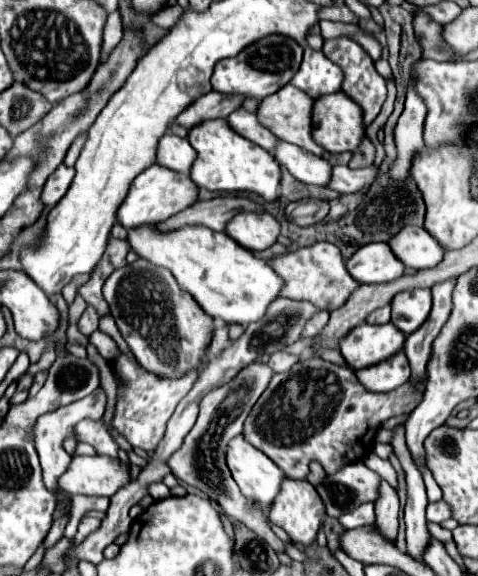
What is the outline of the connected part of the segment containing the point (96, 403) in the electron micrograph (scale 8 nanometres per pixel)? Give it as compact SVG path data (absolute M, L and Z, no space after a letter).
M97 388L95 392L91 392L87 398L81 398L69 406L63 406L63 408L57 408L55 412L49 412L49 414L43 414L37 424L35 424L35 444L37 444L37 452L39 452L39 458L41 458L41 468L43 468L43 480L45 480L45 486L53 492L57 486L57 478L61 478L61 474L69 468L71 464L71 456L63 450L63 440L65 438L71 438L75 436L75 426L77 422L85 420L85 418L91 418L91 420L101 420L103 418L103 412L105 412L105 404L107 404L107 396L103 392L103 388Z

